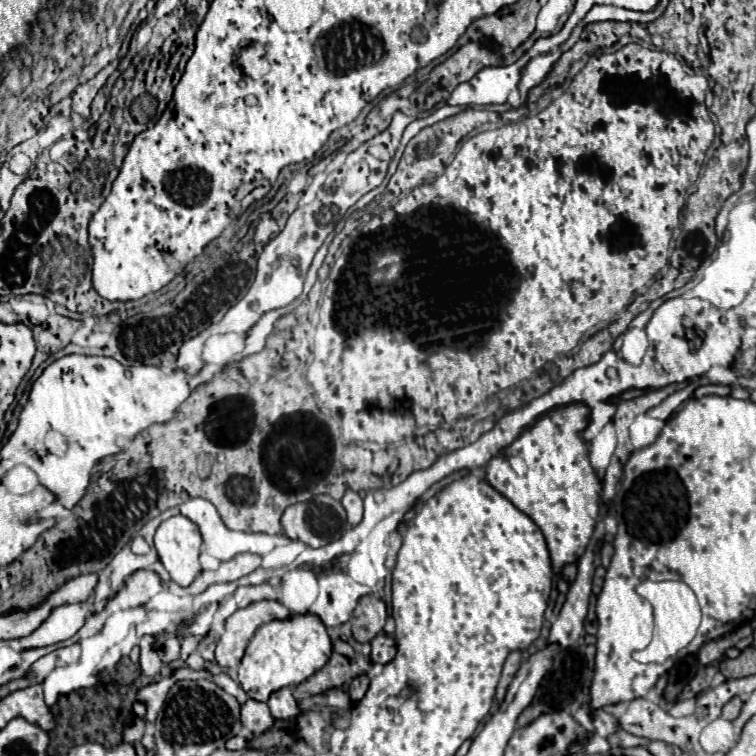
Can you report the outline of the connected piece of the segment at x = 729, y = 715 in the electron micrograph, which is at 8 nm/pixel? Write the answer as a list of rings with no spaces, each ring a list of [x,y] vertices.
[[[734,696],[734,698],[722,708],[722,716],[724,716],[726,720],[734,720],[734,718],[740,714],[740,710],[742,710],[742,700],[740,700],[738,696]]]

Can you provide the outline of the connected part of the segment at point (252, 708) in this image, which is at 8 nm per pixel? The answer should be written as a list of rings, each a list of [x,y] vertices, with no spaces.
[[[248,698],[244,704],[240,704],[240,722],[254,736],[258,736],[272,726],[274,718],[264,702],[256,702],[256,700]]]

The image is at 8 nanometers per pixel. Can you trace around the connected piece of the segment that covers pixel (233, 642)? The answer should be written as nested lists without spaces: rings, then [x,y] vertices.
[[[254,602],[242,610],[236,610],[224,626],[224,634],[218,638],[216,644],[216,664],[222,668],[236,668],[244,656],[244,648],[248,646],[250,638],[254,636],[256,628],[270,622],[270,620],[284,620],[290,612],[280,602]]]

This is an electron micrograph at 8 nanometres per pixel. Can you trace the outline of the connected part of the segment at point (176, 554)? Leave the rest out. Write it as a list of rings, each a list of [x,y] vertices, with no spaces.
[[[172,516],[164,520],[154,534],[154,548],[176,584],[188,586],[198,576],[202,536],[188,518]]]

